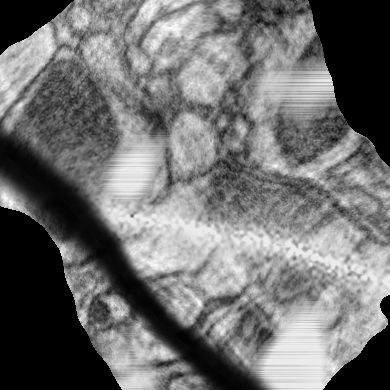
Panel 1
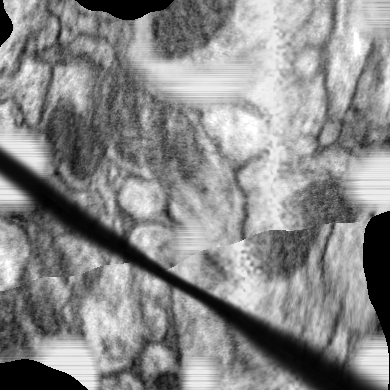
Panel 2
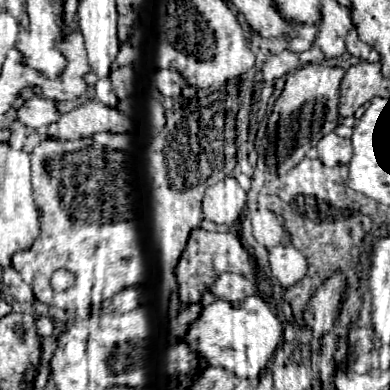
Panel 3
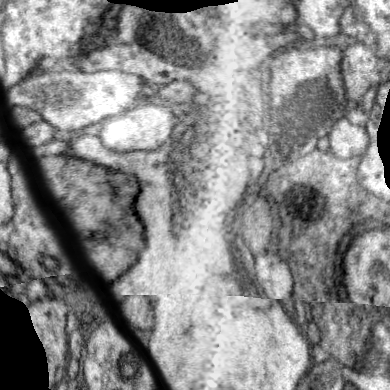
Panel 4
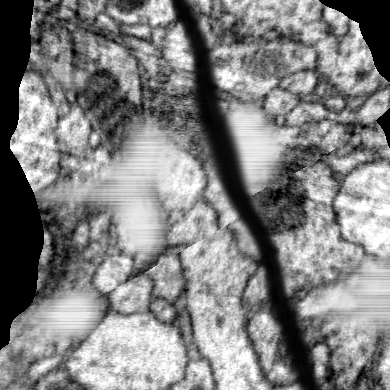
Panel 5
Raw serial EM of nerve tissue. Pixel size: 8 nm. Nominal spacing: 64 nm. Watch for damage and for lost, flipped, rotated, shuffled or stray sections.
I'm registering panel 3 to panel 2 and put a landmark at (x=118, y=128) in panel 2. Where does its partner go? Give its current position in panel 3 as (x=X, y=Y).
(x=243, y=128)

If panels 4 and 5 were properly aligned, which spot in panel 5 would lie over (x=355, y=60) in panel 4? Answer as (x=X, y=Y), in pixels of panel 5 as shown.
(x=60, y=42)

